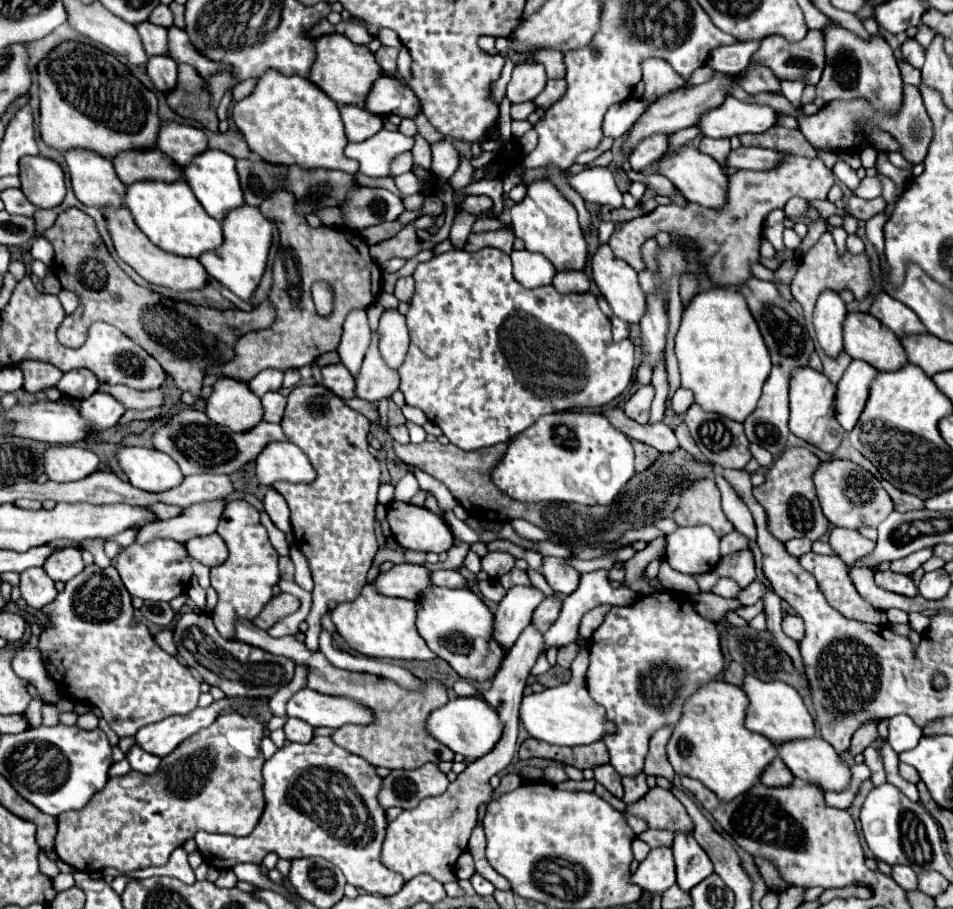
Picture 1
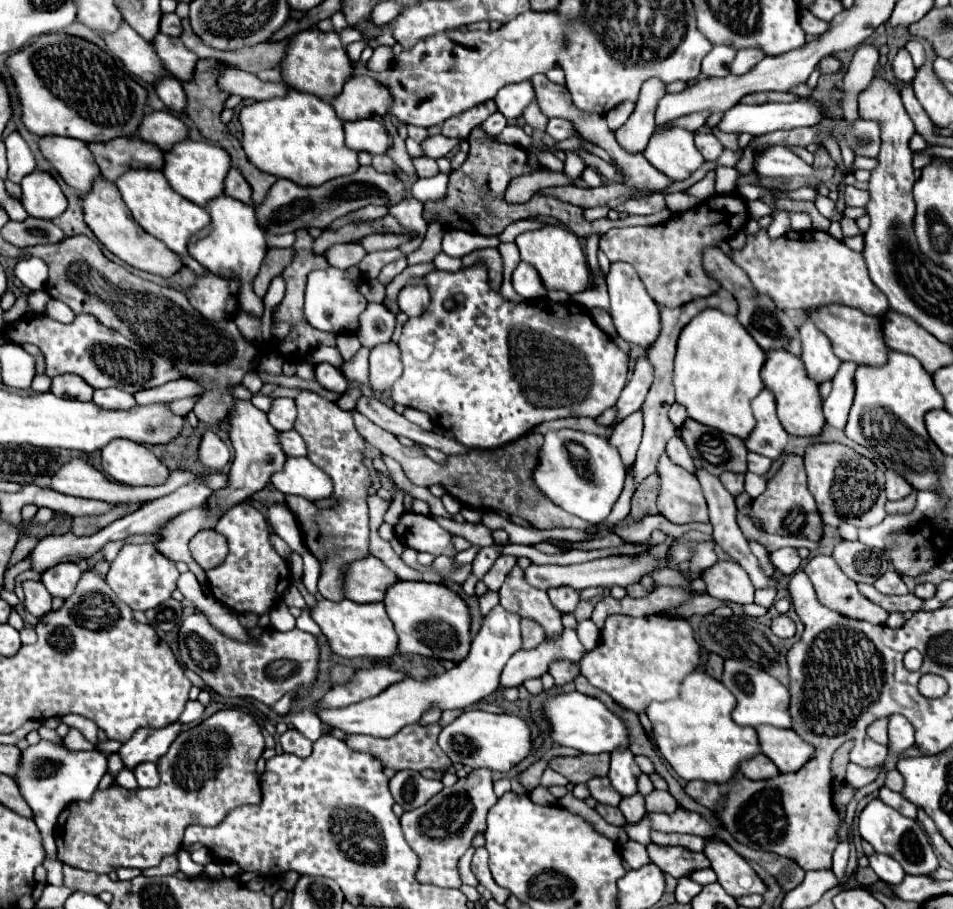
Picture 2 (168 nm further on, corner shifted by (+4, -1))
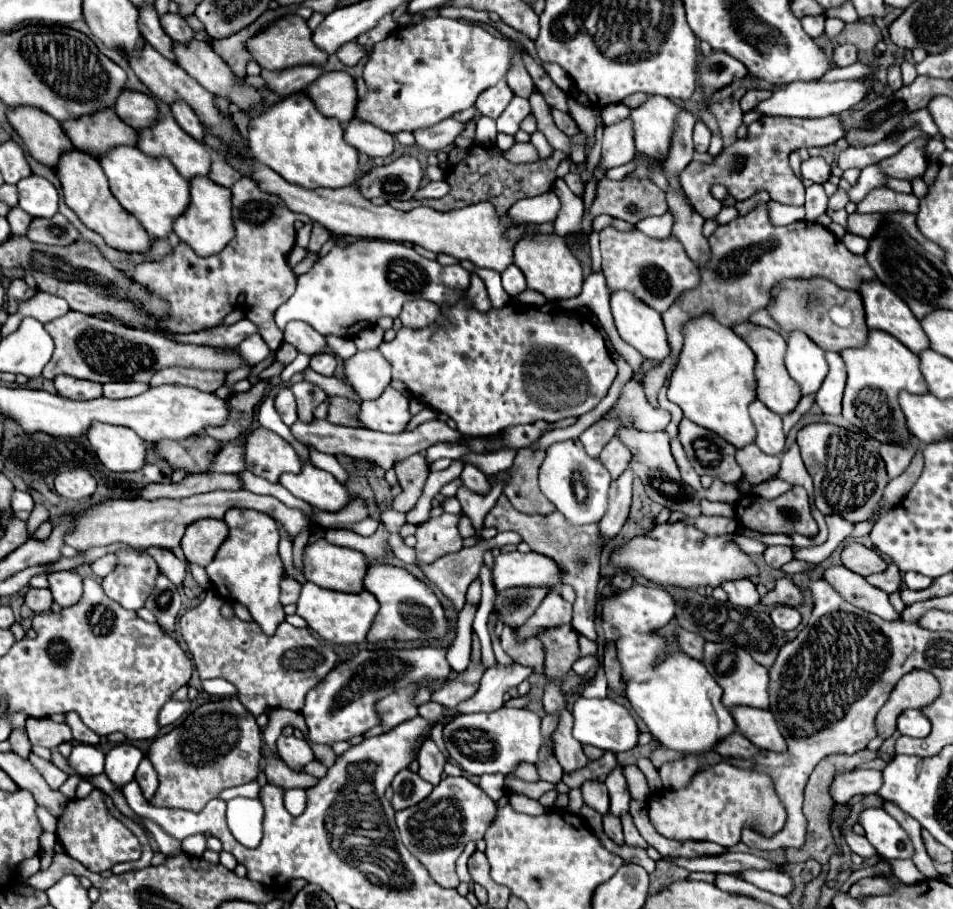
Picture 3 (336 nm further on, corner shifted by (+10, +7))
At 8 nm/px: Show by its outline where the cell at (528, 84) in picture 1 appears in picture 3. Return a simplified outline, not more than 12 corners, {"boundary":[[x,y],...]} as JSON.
{"boundary":[[505,80],[483,90],[477,108],[483,116],[499,118],[513,100]]}

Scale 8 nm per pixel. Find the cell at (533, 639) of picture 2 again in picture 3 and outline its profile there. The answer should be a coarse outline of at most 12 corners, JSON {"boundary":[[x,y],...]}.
{"boundary":[[505,624],[503,650],[513,662],[543,674],[543,648],[535,636],[519,640],[517,630]]}

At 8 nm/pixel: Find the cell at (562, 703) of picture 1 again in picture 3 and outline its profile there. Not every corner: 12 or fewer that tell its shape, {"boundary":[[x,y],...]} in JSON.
{"boundary":[[609,698],[573,702],[573,738],[601,750],[637,744],[637,724]]}

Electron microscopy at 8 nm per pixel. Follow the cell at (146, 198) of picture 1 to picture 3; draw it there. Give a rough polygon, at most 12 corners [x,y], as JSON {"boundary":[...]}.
{"boundary":[[135,146],[99,162],[151,238],[167,240],[191,202],[167,158]]}

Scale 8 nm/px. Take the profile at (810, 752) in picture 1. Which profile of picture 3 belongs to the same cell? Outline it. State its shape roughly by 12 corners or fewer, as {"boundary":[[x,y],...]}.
{"boundary":[[733,708],[739,732],[757,748],[787,752],[769,710]]}

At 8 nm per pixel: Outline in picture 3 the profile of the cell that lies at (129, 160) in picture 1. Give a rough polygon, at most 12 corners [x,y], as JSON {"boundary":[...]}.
{"boundary":[[115,110],[73,120],[63,130],[77,150],[101,158],[137,146],[137,130]]}

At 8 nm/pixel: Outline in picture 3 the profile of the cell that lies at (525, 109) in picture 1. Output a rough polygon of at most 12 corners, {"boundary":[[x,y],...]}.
{"boundary":[[445,118],[415,130],[415,142],[439,152],[453,144],[467,124]]}

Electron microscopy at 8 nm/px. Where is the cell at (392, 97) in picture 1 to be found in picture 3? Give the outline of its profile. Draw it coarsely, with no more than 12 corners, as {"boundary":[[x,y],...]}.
{"boundary":[[323,72],[305,92],[323,116],[341,124],[359,96],[347,72]]}

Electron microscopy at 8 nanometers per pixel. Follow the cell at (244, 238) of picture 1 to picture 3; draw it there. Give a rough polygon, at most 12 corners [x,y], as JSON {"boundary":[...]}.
{"boundary":[[195,178],[175,234],[197,256],[221,252],[235,236],[231,190]]}

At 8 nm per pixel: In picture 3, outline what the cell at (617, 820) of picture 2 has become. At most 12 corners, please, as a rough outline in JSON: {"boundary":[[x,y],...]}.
{"boundary":[[603,816],[605,834],[615,844],[623,844],[621,820]]}

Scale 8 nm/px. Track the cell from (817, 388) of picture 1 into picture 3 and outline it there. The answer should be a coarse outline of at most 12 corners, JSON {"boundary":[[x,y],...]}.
{"boundary":[[751,322],[733,326],[757,356],[757,398],[791,414],[801,388],[785,368],[785,338]]}

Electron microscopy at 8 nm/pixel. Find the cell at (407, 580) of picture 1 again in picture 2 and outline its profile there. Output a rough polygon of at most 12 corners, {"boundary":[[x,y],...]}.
{"boundary":[[365,556],[345,568],[345,598],[381,602],[395,574]]}

